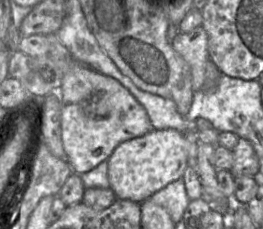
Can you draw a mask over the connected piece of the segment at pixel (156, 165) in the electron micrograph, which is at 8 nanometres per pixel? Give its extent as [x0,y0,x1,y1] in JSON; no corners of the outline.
[108,129,188,204]

